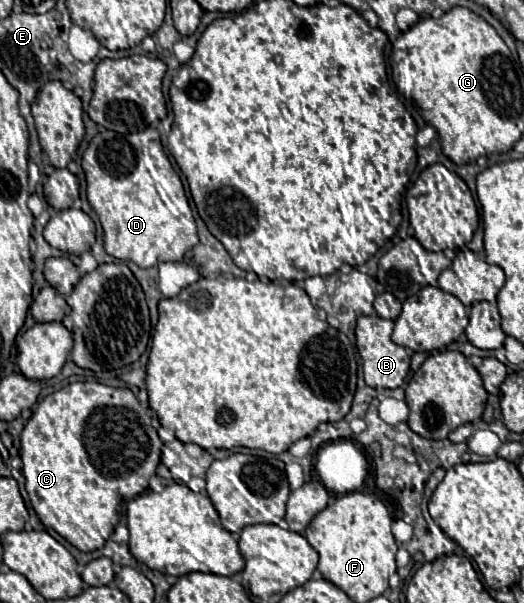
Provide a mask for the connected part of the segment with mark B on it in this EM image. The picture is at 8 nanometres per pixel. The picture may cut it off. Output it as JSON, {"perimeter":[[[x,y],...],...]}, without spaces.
{"perimeter":[[[360,316],[356,322],[356,348],[362,358],[362,370],[364,380],[370,388],[382,390],[382,388],[400,388],[404,384],[404,378],[410,370],[410,354],[404,346],[398,346],[392,342],[392,320],[384,320],[380,316]]]}

